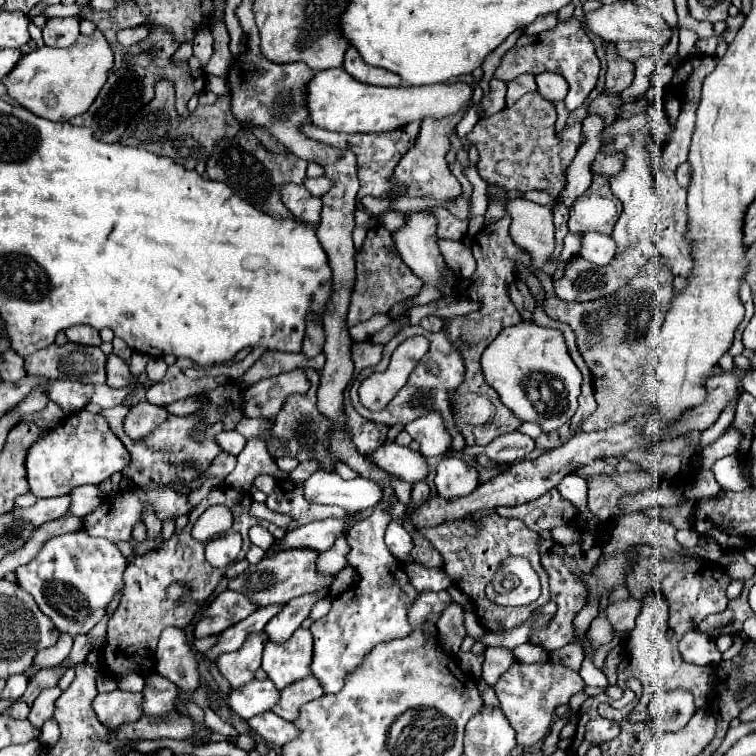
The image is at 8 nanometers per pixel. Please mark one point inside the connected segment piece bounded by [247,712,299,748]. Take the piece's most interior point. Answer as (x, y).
(274, 730)

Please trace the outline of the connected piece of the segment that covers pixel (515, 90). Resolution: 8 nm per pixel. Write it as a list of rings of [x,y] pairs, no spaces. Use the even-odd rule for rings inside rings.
[[[521,74],[515,80],[507,82],[507,106],[513,106],[523,94],[535,92],[535,76],[533,74]]]

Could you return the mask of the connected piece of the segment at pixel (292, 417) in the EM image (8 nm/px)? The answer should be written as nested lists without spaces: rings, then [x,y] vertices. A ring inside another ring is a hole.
[[[307,370],[309,374],[309,382],[311,382],[311,388],[309,392],[305,394],[291,394],[281,412],[277,414],[275,418],[275,426],[273,426],[273,432],[275,432],[275,442],[271,442],[271,450],[275,450],[275,454],[271,454],[273,458],[279,458],[279,456],[295,456],[299,460],[307,460],[307,458],[315,458],[315,460],[321,460],[321,468],[327,468],[331,470],[333,464],[331,464],[331,458],[327,454],[327,432],[329,432],[329,422],[317,412],[317,406],[315,406],[315,392],[317,392],[317,386],[319,386],[319,374],[315,370]],[[277,440],[287,440],[287,446],[281,448],[277,444]]]

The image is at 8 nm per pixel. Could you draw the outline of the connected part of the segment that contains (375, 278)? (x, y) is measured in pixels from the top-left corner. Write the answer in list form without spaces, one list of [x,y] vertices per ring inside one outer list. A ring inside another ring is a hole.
[[[355,226],[353,230],[353,242],[361,250],[355,252],[355,268],[357,268],[357,280],[355,280],[355,292],[351,294],[351,304],[347,312],[347,328],[369,320],[373,314],[389,312],[397,302],[418,295],[423,282],[415,276],[399,258],[399,254],[389,254],[389,248],[393,248],[389,230],[383,226]]]

